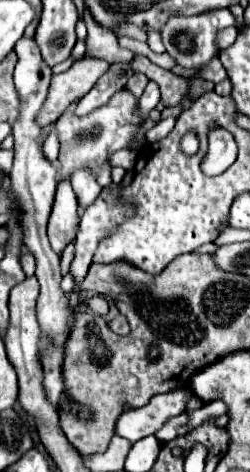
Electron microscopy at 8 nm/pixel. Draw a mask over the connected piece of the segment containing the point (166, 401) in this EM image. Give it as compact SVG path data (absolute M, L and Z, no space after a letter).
M175 390L167 394L155 394L149 404L135 408L131 412L125 412L117 422L117 434L127 440L141 440L145 436L151 436L155 426L153 424L165 424L169 418L179 416L185 412L183 402L187 402L185 390Z

